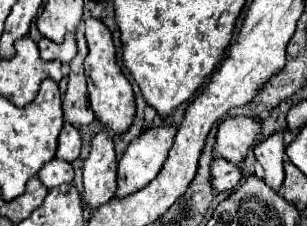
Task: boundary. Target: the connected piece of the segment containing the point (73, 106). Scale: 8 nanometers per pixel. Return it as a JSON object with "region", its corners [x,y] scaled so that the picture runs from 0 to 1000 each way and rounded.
{"region":[[[267,124],[248,133],[248,186],[254,186],[254,239],[228,274],[228,363],[202,434],[202,478],[208,478],[215,531],[235,558],[267,566],[313,531],[300,478],[287,469],[287,389],[280,389],[280,327],[274,327],[274,257],[287,239],[287,204],[280,204]]]}

